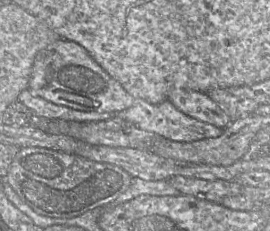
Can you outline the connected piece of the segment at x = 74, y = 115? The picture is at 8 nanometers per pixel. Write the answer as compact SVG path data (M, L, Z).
M28 89L23 90L18 101L31 109L37 120L67 120L78 122L98 122L105 118L111 118L116 113L82 111L67 106L57 105L43 99L40 96L33 95Z

